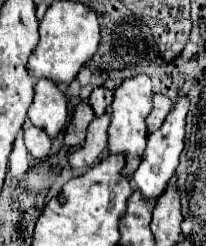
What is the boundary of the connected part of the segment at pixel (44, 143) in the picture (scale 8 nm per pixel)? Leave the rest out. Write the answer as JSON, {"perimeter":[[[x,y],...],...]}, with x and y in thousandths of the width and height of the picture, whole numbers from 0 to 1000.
{"perimeter":[[[150,508],[121,533],[121,598],[131,614],[180,638],[180,646],[218,646],[238,630],[238,598],[248,598],[248,565],[238,549],[218,549],[209,524],[180,524],[170,508]]]}

